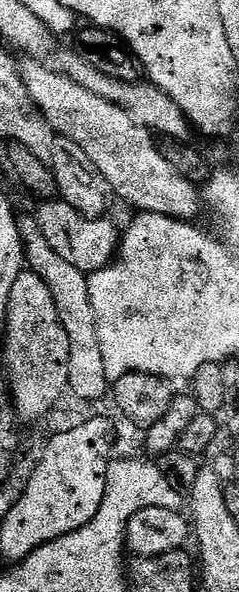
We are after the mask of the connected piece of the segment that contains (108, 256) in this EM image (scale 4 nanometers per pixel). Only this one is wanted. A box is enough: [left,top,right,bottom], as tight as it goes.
[37,199,120,275]

